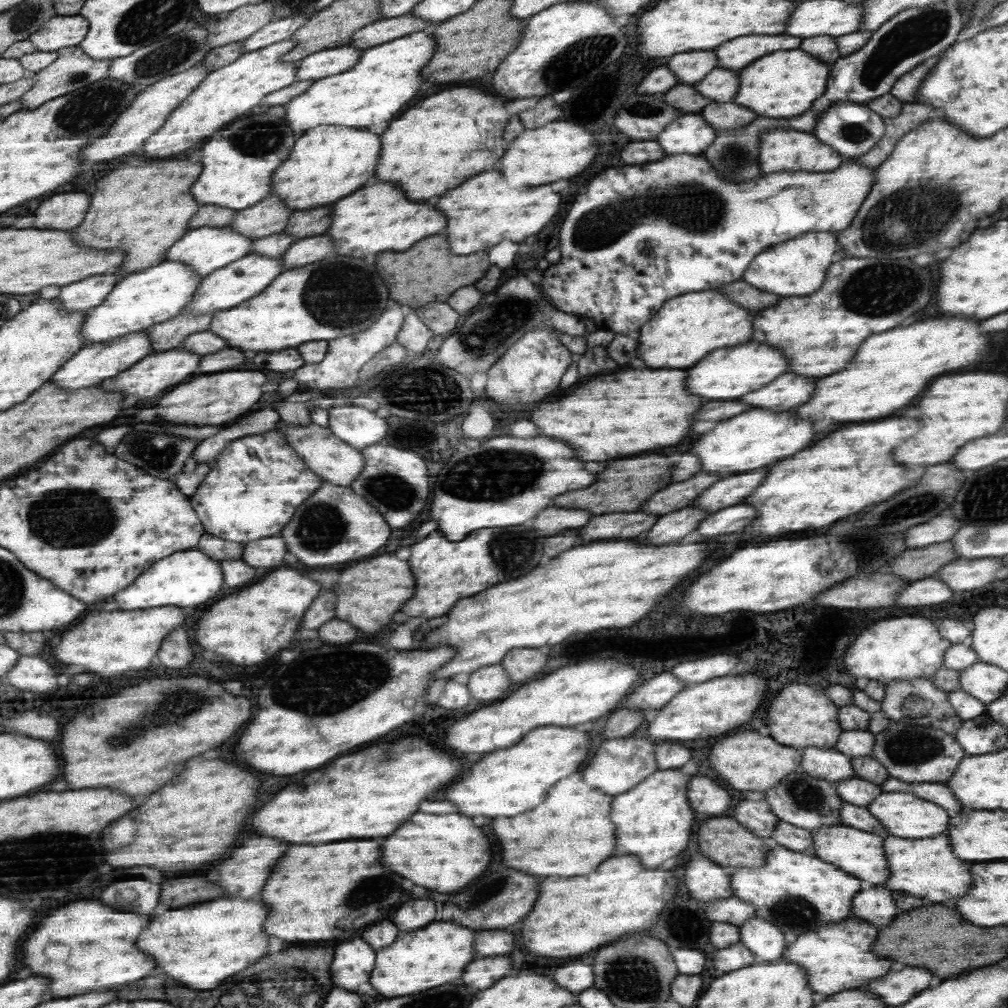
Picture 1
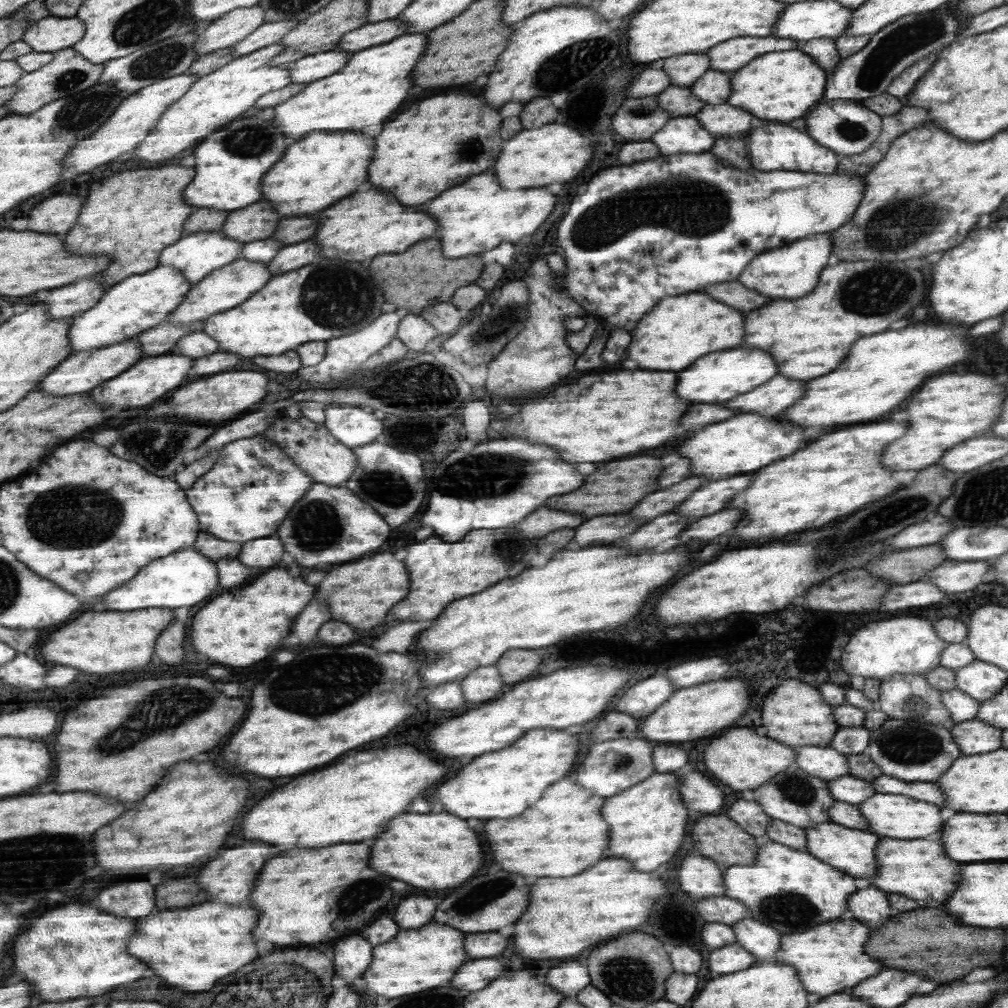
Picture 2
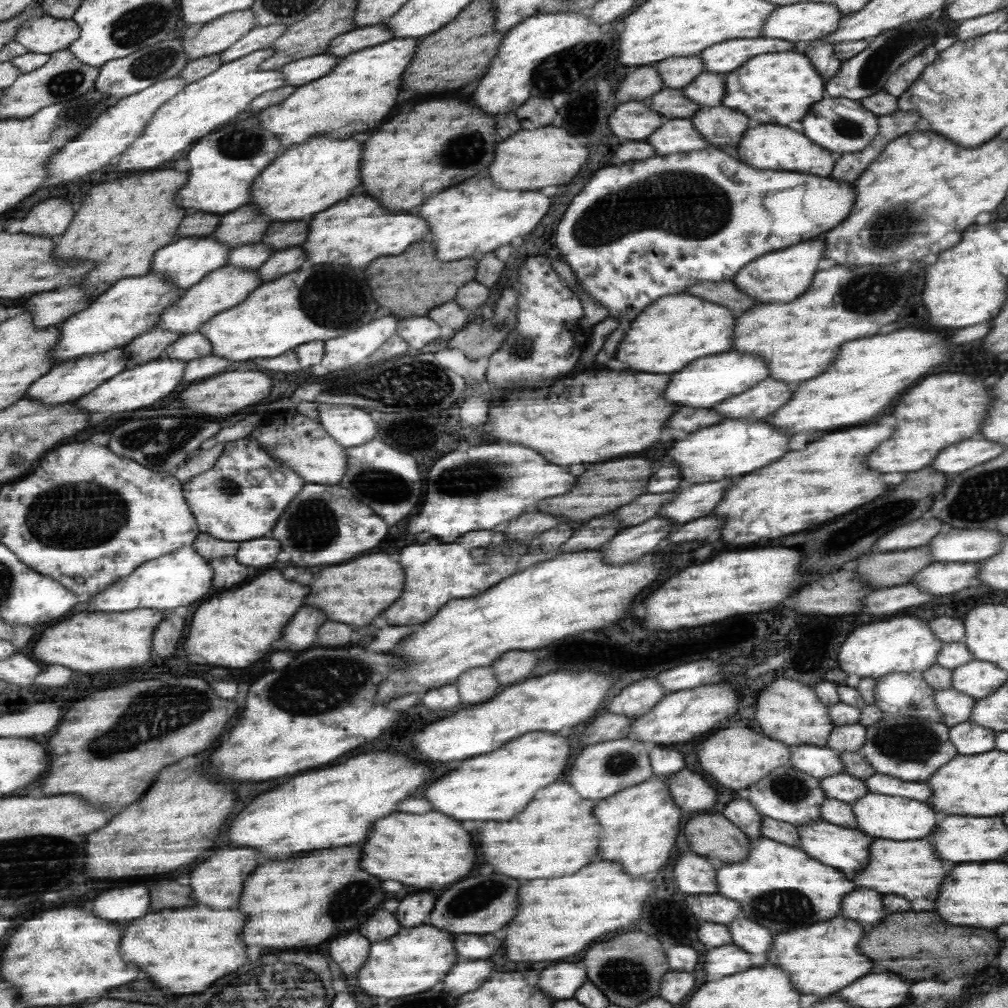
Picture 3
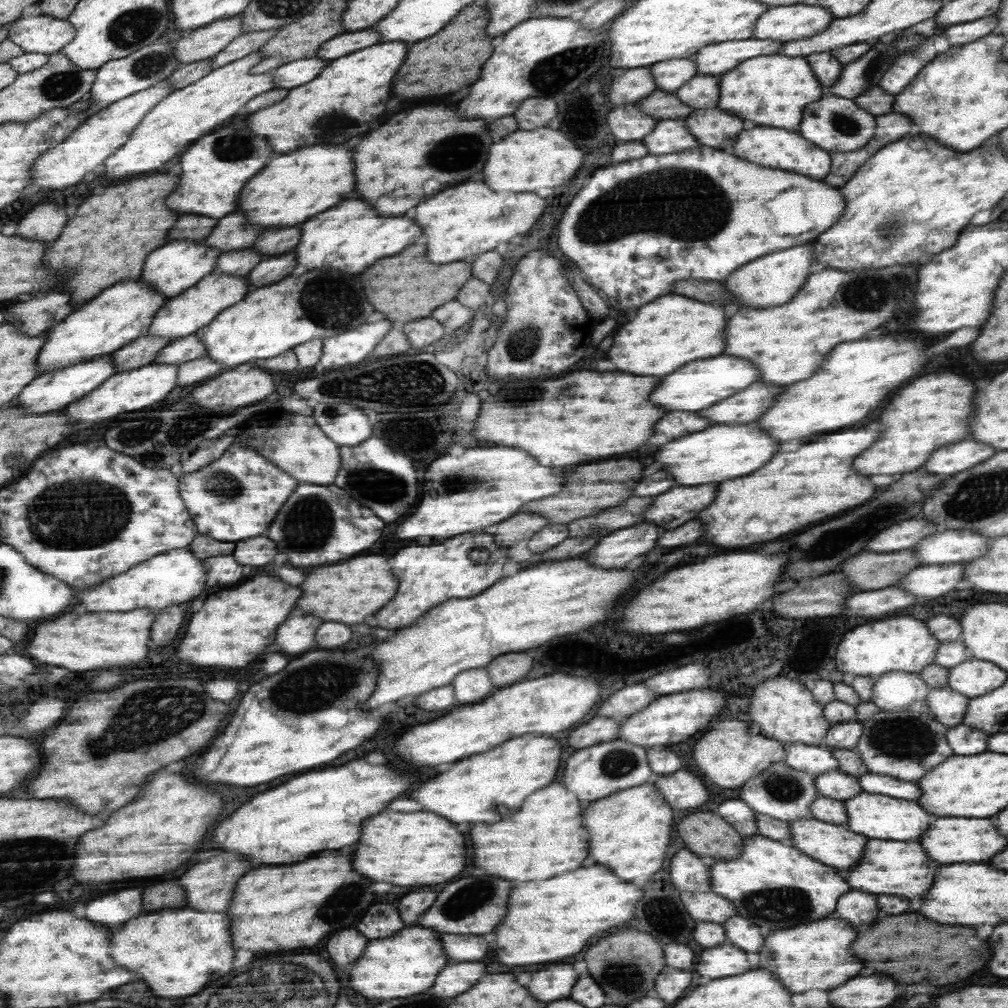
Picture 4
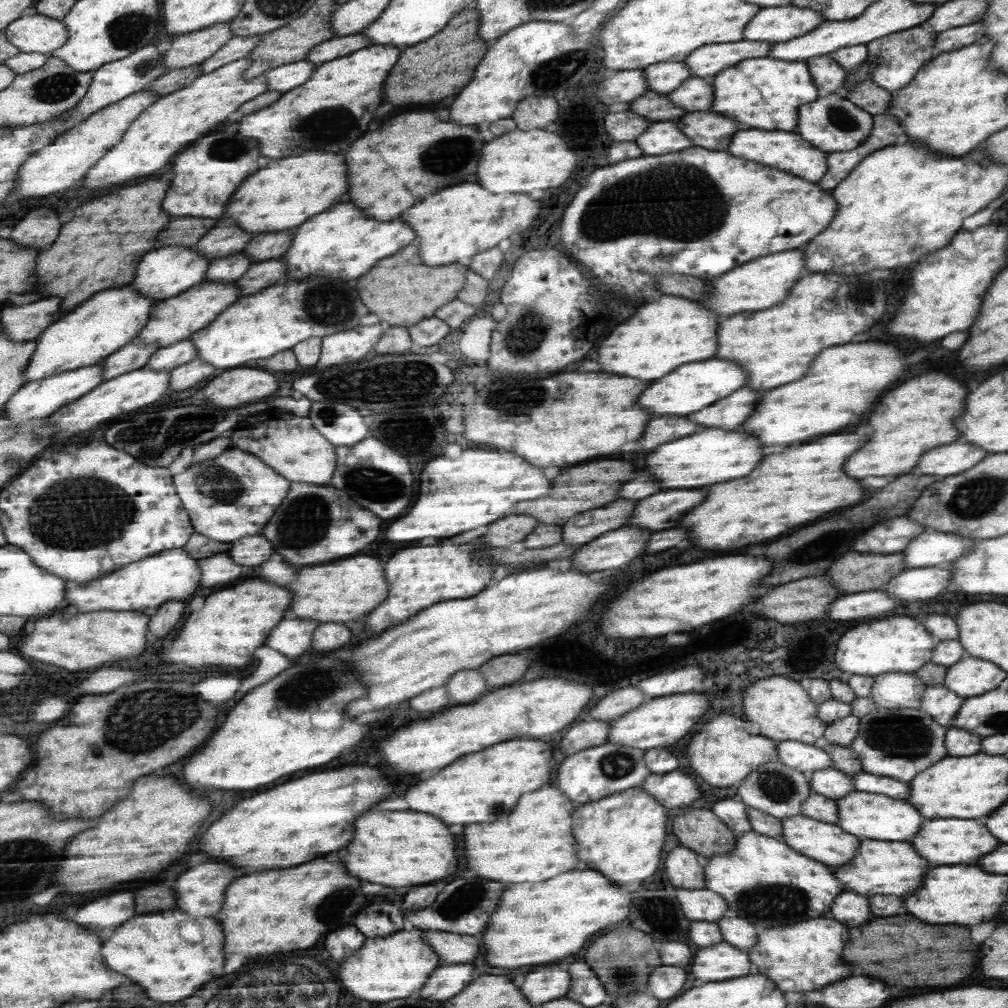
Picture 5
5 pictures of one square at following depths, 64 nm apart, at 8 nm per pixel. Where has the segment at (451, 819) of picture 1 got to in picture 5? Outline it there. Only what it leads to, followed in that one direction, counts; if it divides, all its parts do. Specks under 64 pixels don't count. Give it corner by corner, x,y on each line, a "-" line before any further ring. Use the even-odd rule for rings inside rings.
368,812
358,820
358,840
350,844
346,864
360,880
394,888
432,884
458,870
456,836
448,826
424,812

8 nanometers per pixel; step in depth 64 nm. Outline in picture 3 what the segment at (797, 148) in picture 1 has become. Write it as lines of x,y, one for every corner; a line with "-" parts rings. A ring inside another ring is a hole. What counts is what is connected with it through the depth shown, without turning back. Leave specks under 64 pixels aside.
760,124
758,128
750,128
746,132
746,140
742,140
742,162
750,164
752,168
762,168
762,170
790,170
790,172
810,172
818,176
828,176
832,174
834,168
835,154
830,154
822,146
814,144
810,138
806,138
800,132
794,132
786,126
778,124

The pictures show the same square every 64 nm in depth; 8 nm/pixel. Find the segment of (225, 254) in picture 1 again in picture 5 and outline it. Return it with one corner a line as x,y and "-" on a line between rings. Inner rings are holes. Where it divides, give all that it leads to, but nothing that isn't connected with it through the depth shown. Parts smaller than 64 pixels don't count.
170,245
162,248
154,248
148,252
137,267
135,279
130,282
147,297
152,297
157,301
169,299
170,297
181,295
181,292
188,291
189,288
205,281
205,275
209,270
211,261
201,252
194,248
186,248
184,245

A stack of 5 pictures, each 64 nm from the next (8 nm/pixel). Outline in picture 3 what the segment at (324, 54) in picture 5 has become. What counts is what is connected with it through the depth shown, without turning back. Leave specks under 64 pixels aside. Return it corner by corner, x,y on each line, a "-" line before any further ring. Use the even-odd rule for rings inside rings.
384,23
366,28
355,28
351,32
339,35
329,46
326,53
336,56
348,56
353,52
378,46
392,39
392,32

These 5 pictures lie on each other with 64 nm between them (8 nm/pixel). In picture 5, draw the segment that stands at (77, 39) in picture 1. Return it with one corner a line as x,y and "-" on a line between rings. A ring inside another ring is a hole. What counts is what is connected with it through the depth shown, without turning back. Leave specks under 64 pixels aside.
33,11
16,20
4,36
22,52
50,54
65,46
69,30
62,21

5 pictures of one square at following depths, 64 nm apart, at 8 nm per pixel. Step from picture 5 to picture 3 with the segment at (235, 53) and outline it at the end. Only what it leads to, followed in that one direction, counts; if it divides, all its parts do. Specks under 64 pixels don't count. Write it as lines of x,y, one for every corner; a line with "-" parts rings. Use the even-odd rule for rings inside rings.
270,24
270,26
255,27
250,33
242,36
240,40
221,52
223,64
238,60
251,52
271,48
274,42
286,31
284,24

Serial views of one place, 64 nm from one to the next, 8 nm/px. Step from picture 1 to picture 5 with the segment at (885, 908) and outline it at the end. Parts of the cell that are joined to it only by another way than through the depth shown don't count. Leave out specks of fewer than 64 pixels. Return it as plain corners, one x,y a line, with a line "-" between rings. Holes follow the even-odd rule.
844,892
838,896
838,900
833,903
834,908
827,913
834,920
842,920
842,924
858,927
868,922
874,916
868,904
866,896
860,896
856,892

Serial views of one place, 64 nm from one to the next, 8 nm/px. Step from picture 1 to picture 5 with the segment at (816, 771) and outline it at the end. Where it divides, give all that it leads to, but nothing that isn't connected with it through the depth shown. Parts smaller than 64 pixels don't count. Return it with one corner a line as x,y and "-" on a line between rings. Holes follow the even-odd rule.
783,740
778,742
778,760
795,768
809,776
817,770
833,767
833,760
830,754
820,746
804,744
795,740

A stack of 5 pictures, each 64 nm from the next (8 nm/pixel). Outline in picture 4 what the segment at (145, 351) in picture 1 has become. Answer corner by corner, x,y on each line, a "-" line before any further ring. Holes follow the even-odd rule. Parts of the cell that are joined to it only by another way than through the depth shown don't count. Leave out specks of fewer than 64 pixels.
104,355
94,360
67,366
66,368
51,370
46,374
38,375
14,400
13,404
20,407
25,413
43,413
62,411
70,403
81,399
96,390
105,380
117,372
112,355

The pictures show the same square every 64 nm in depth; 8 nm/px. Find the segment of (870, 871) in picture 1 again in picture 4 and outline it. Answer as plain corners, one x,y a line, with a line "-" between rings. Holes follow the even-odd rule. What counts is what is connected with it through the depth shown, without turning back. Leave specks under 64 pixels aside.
803,818
789,823
793,841
795,842
793,846
801,849
803,853
806,853
806,856
811,856
814,860
821,861
822,864
830,864
832,868
848,870
848,868
856,866
858,860
862,858
866,842
868,842
866,836
850,832
848,828
842,828
842,825
830,824
829,821

